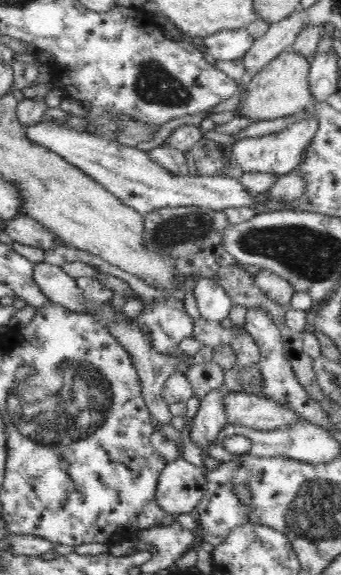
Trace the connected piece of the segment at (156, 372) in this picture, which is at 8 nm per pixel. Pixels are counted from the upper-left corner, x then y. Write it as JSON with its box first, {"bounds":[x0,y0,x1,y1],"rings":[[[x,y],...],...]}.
{"bounds":[95,304,214,423],"rings":[[[104,304],[102,307],[97,307],[95,315],[101,325],[104,325],[112,335],[115,335],[118,341],[122,344],[122,347],[131,355],[133,362],[135,363],[137,372],[139,373],[140,387],[142,388],[142,395],[145,397],[146,405],[152,412],[152,417],[155,423],[170,423],[173,415],[169,410],[169,403],[163,398],[163,389],[166,385],[167,379],[173,374],[179,371],[179,365],[184,362],[188,364],[188,368],[193,365],[200,365],[208,363],[213,360],[214,348],[208,345],[201,345],[200,349],[194,355],[182,356],[170,356],[156,352],[150,344],[150,338],[146,336],[144,330],[142,330],[142,324],[136,326],[136,324],[128,324],[126,322],[110,322],[109,306]]]}

